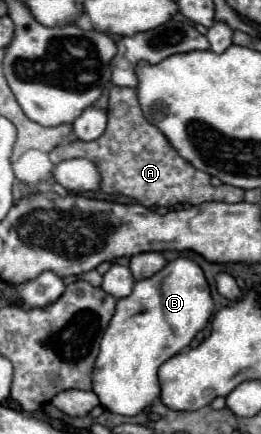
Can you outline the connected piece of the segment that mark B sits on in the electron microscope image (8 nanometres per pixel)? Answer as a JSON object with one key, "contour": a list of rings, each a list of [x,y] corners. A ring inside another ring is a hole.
{"contour":[[[179,257],[171,263],[167,263],[165,269],[161,269],[161,273],[155,273],[149,279],[137,281],[133,293],[129,297],[117,301],[115,315],[109,321],[107,331],[103,333],[99,355],[97,355],[93,371],[91,371],[93,393],[99,397],[101,405],[107,411],[125,415],[125,417],[133,417],[133,415],[139,415],[141,411],[145,411],[161,395],[161,385],[159,385],[159,377],[157,377],[159,367],[167,359],[171,359],[173,355],[177,355],[179,351],[189,347],[191,339],[197,335],[197,331],[201,331],[207,325],[211,315],[213,315],[213,299],[209,301],[209,285],[205,281],[201,267],[195,265],[191,259]]]}

